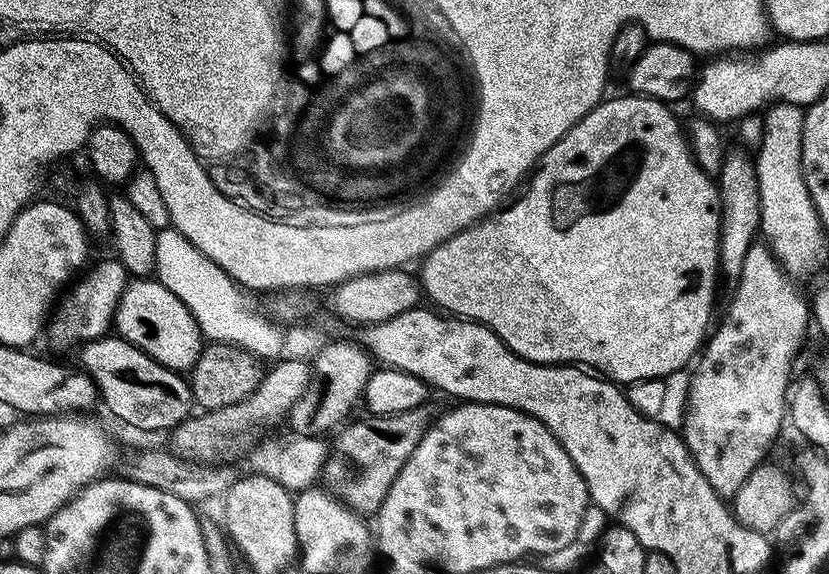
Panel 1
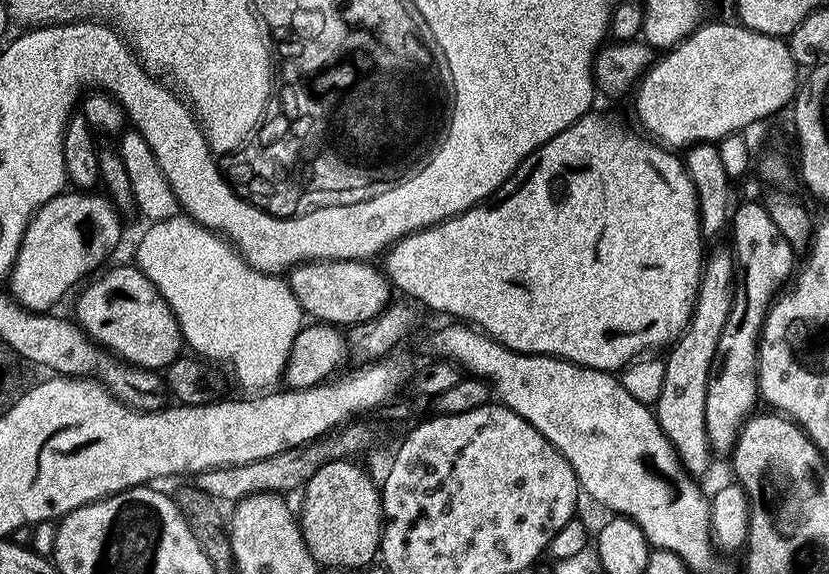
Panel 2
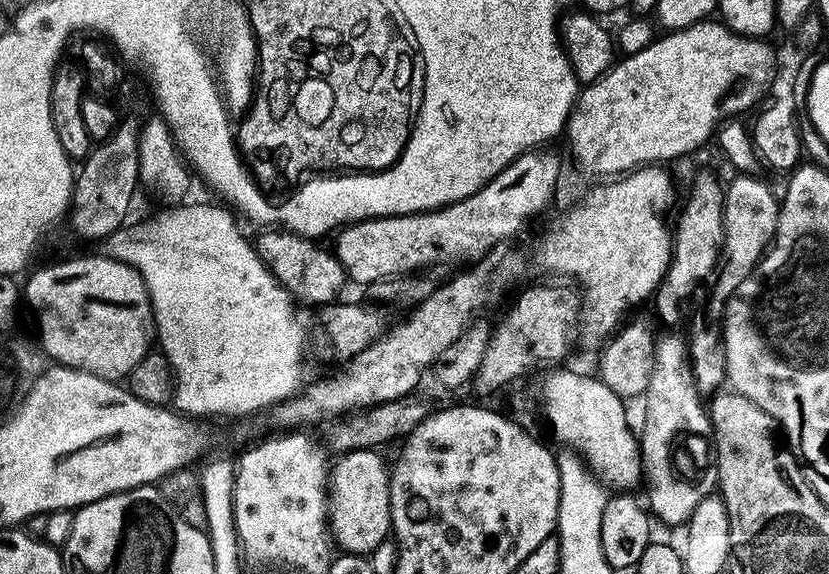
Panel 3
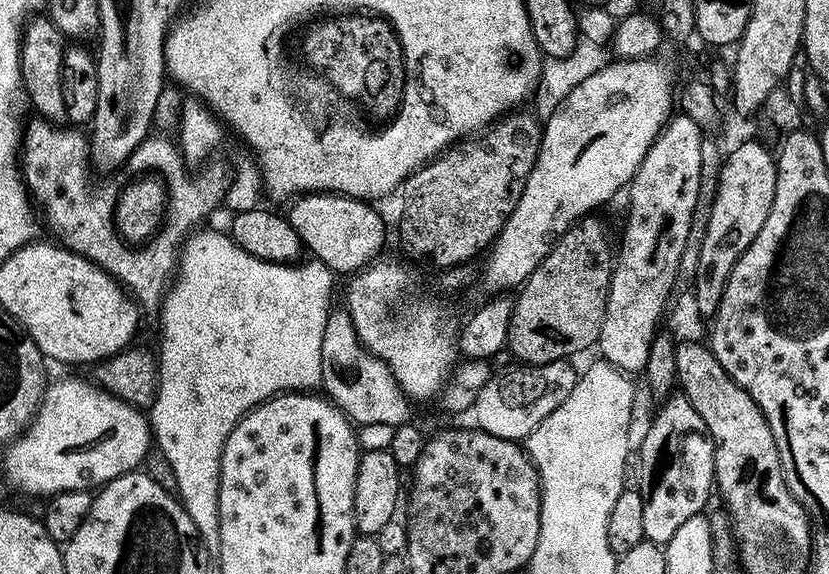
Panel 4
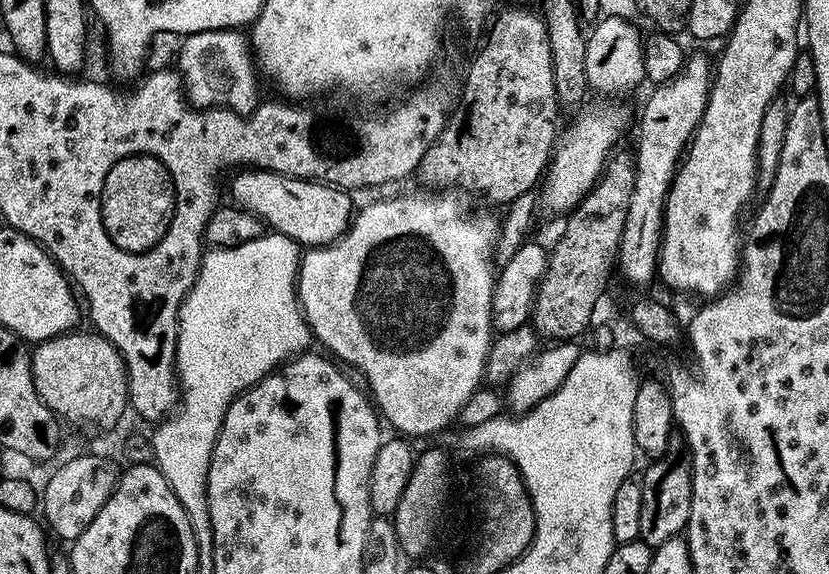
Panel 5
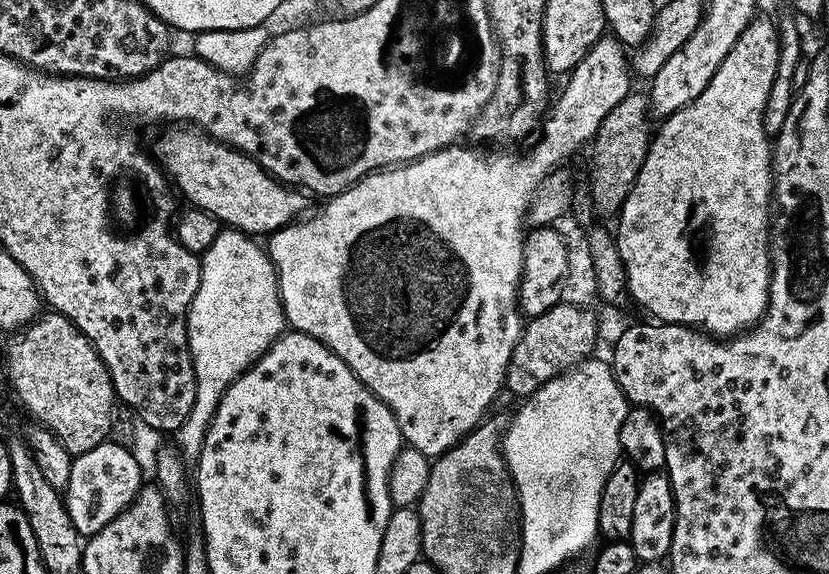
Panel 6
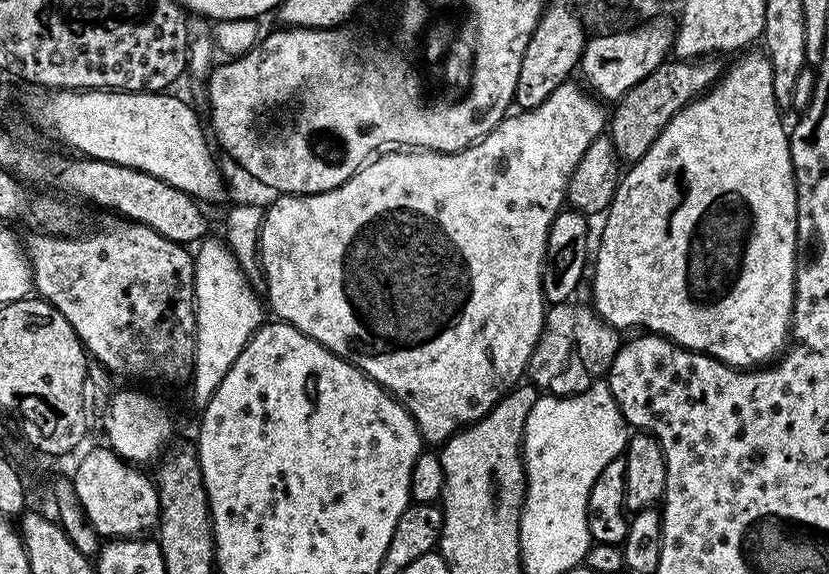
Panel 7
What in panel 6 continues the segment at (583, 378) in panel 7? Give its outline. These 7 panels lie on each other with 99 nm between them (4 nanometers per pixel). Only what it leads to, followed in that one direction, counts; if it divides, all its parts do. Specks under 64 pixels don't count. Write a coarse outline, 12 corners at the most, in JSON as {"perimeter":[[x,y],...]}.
{"perimeter":[[558,303],[523,325],[504,376],[533,396],[596,348],[595,311]]}

